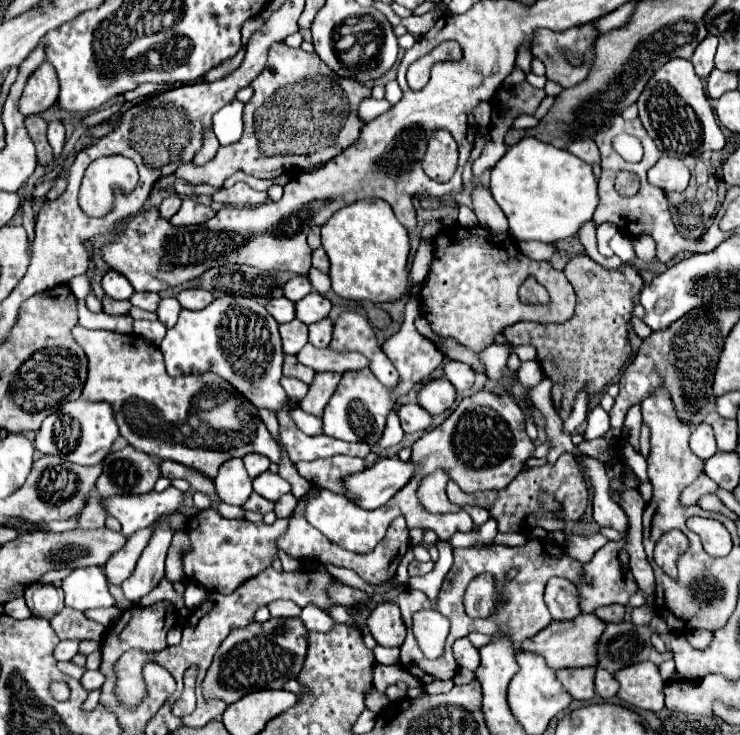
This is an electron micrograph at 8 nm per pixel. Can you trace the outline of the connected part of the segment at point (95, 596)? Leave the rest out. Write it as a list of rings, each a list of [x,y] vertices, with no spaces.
[[[96,566],[72,570],[72,574],[64,578],[62,588],[66,594],[66,606],[76,608],[80,612],[90,608],[114,606],[114,598],[108,590],[106,576]]]

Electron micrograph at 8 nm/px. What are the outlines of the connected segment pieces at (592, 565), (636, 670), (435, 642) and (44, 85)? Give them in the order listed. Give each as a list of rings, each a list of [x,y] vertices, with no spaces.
[[[626,540],[608,542],[594,554],[594,558],[584,566],[584,578],[578,584],[578,590],[580,590],[582,612],[594,612],[596,608],[608,604],[628,604],[628,598],[638,590],[638,584],[628,566]]]
[[[632,664],[616,672],[616,680],[620,682],[618,698],[626,704],[652,712],[660,712],[664,708],[664,680],[660,678],[656,664]]]
[[[436,610],[416,612],[414,636],[426,658],[434,660],[444,654],[444,644],[446,644],[448,632],[450,632],[450,622],[440,612],[436,612]]]
[[[44,62],[26,82],[24,94],[20,98],[20,114],[32,116],[48,110],[58,98],[58,82],[56,82],[56,70],[52,70],[52,64]]]

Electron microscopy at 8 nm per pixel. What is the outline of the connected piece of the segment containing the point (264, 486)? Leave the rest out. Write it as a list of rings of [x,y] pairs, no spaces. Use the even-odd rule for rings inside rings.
[[[264,472],[254,480],[254,492],[264,496],[270,502],[276,502],[280,496],[290,492],[290,486],[284,478],[280,478],[278,474],[272,472]]]

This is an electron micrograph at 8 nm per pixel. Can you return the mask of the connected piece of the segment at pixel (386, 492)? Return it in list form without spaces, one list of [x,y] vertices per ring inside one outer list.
[[[382,458],[372,468],[348,476],[344,480],[344,488],[358,498],[356,506],[374,510],[384,506],[402,486],[406,486],[414,472],[416,466],[412,462],[402,462],[400,458]]]

